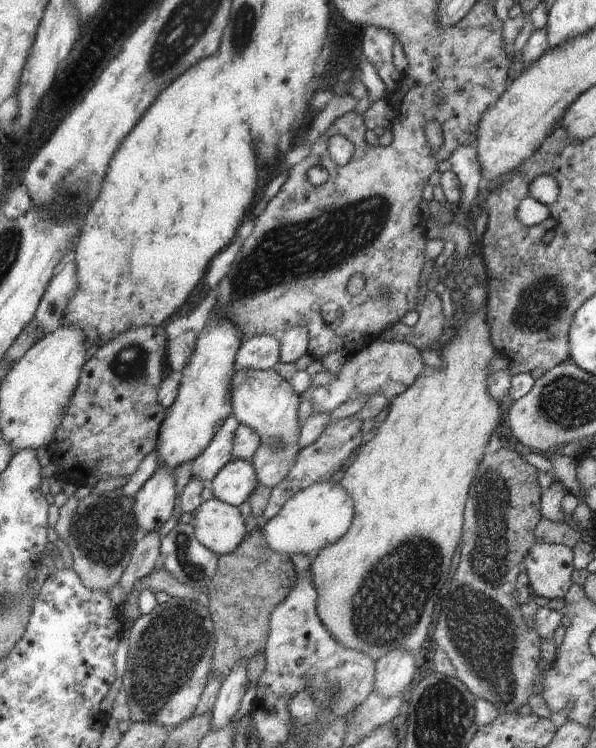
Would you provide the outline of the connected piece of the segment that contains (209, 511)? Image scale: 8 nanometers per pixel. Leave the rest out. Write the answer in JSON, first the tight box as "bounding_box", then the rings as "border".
{"bounding_box":[193,497,246,556],"border":[[[213,497],[193,512],[196,538],[219,556],[234,552],[244,540],[246,526],[238,507]]]}

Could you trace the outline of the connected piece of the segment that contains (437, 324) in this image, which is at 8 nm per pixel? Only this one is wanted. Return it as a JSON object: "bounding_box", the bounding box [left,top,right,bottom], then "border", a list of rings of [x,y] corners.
{"bounding_box":[383,292,445,352],"border":[[[427,292],[422,305],[418,307],[419,319],[413,327],[409,327],[402,321],[390,325],[383,337],[390,341],[407,342],[415,346],[420,352],[424,350],[438,351],[439,338],[445,328],[444,315],[440,297],[434,292]]]}

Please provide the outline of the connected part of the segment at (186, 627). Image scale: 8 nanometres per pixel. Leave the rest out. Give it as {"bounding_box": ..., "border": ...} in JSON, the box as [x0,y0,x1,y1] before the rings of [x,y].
{"bounding_box":[122,597,216,730],"border":[[[170,597],[167,602],[158,603],[150,614],[141,615],[134,621],[128,635],[129,651],[122,686],[128,695],[131,722],[153,722],[171,730],[192,717],[202,690],[211,676],[211,662],[216,646],[214,630],[207,607],[178,597]]]}

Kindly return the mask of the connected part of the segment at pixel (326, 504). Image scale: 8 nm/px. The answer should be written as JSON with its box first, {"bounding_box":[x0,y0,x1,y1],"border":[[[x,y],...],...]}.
{"bounding_box":[263,478,353,555],"border":[[[339,478],[316,483],[284,503],[280,512],[263,527],[267,545],[277,553],[285,555],[319,553],[340,540],[350,528],[353,519],[353,502],[348,493],[339,486]]]}

